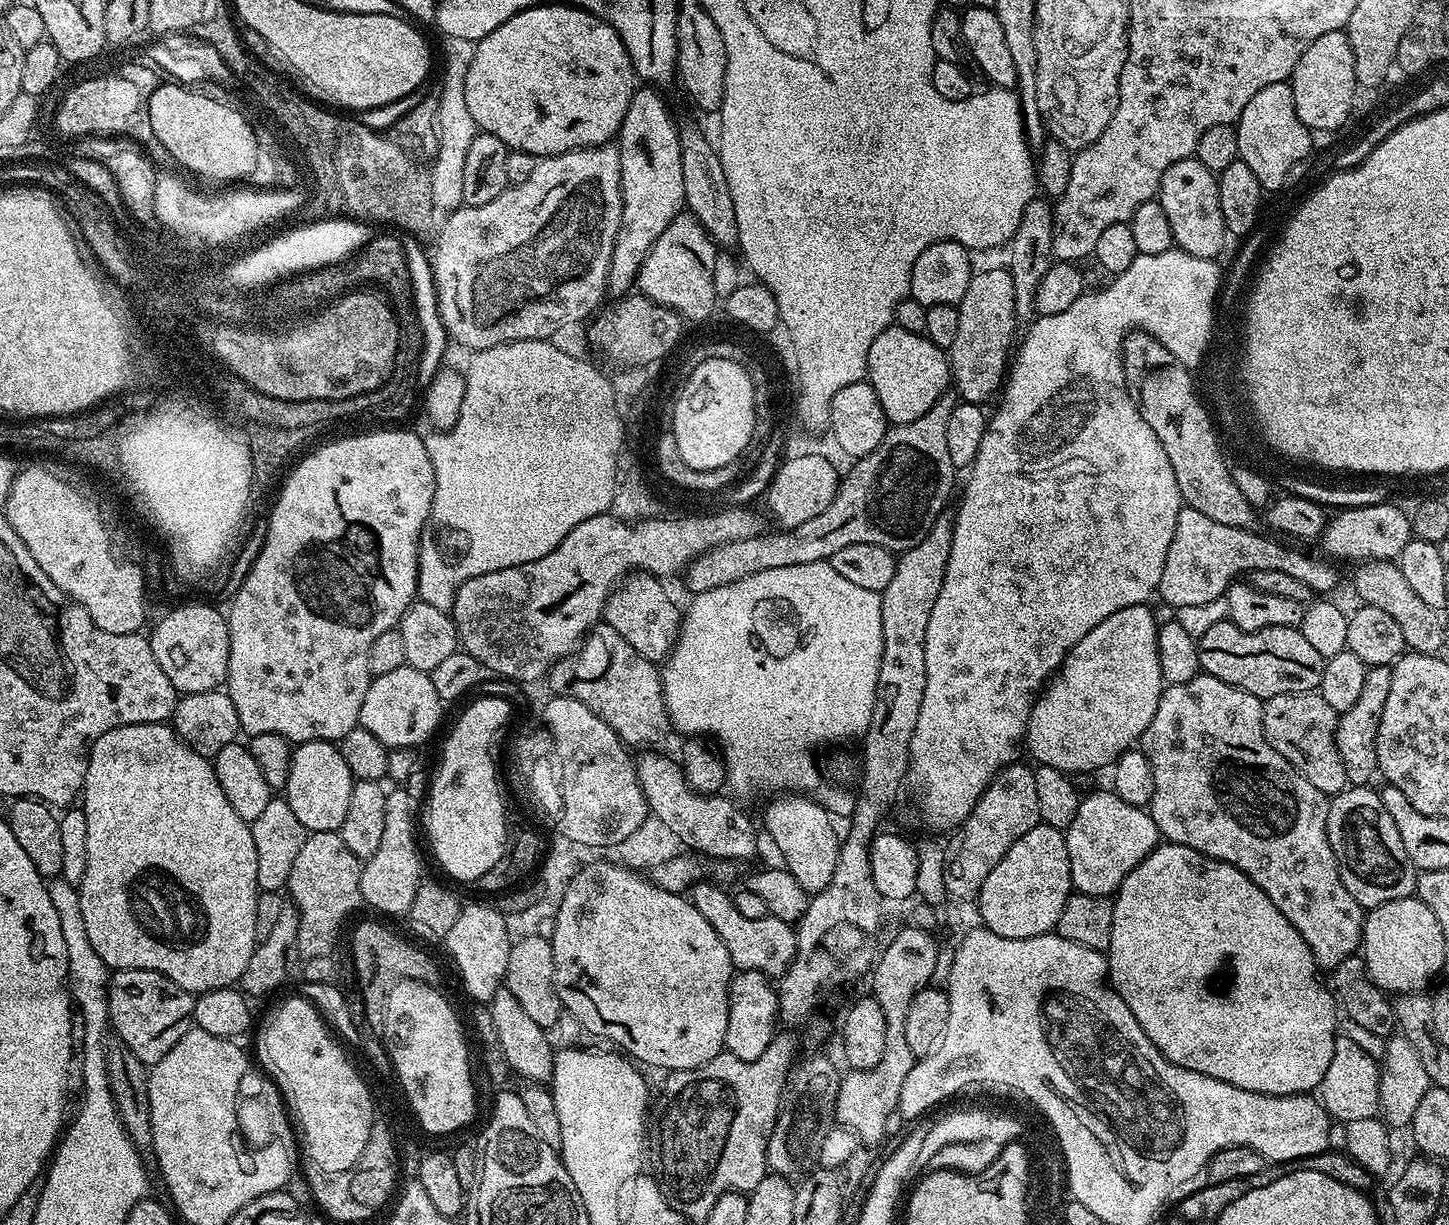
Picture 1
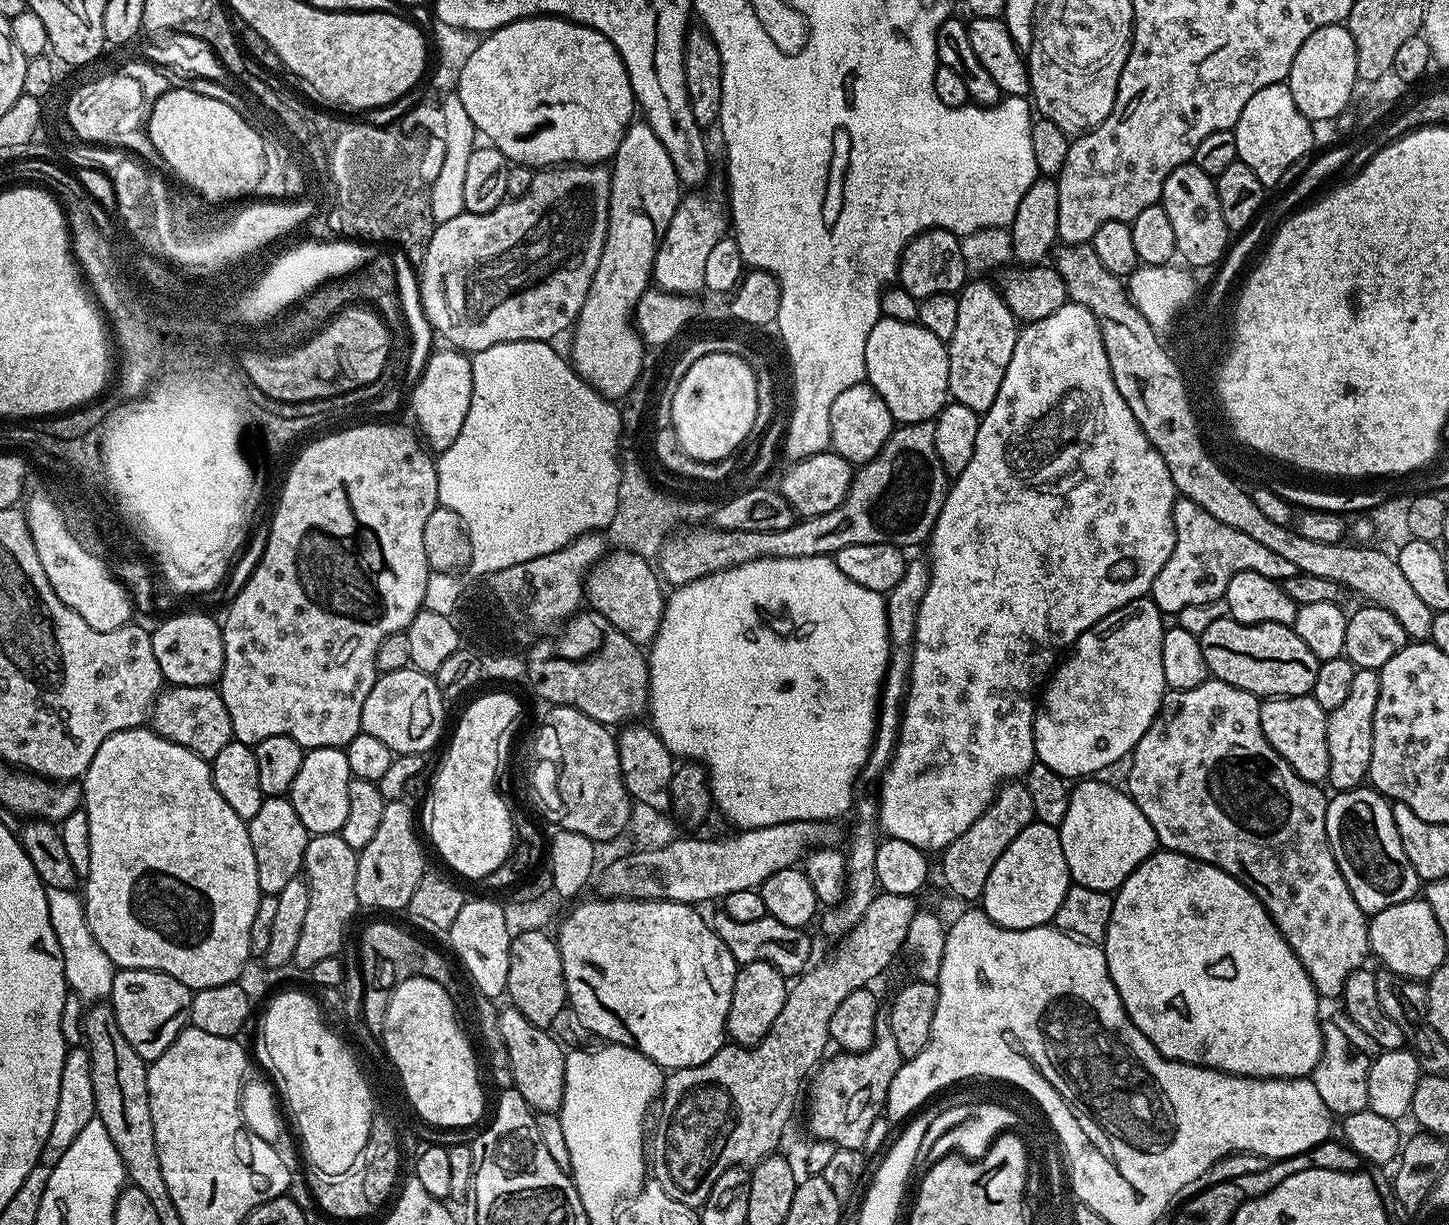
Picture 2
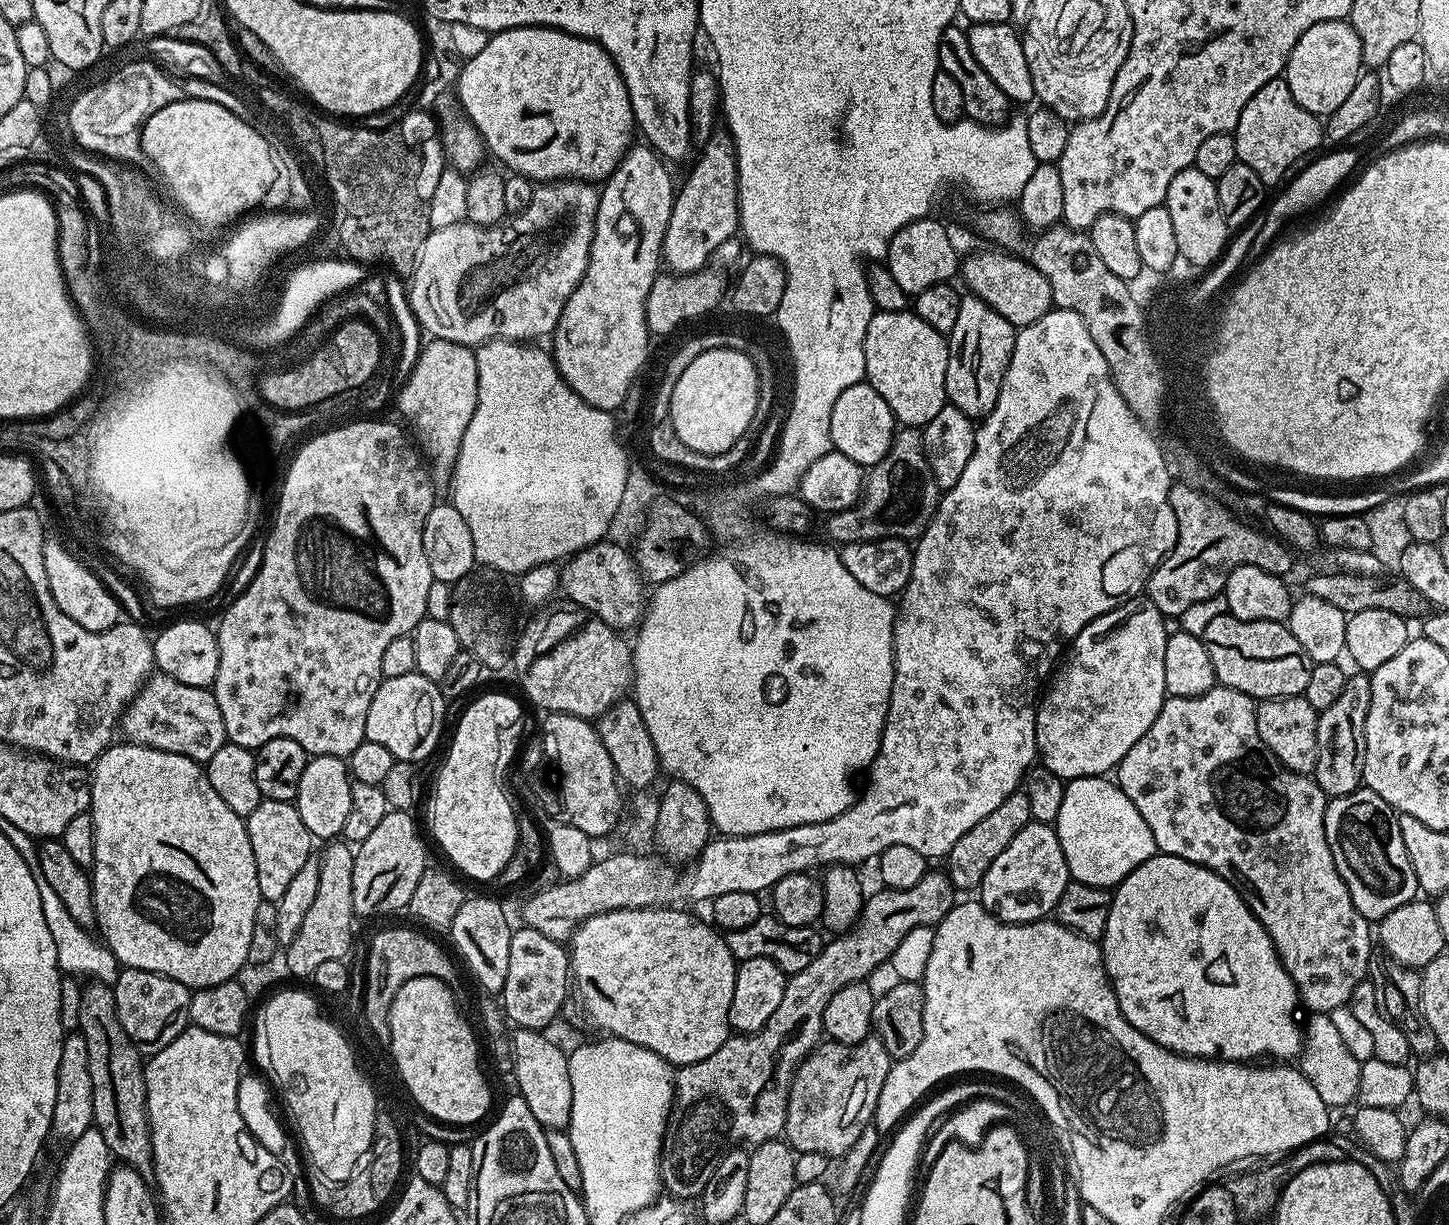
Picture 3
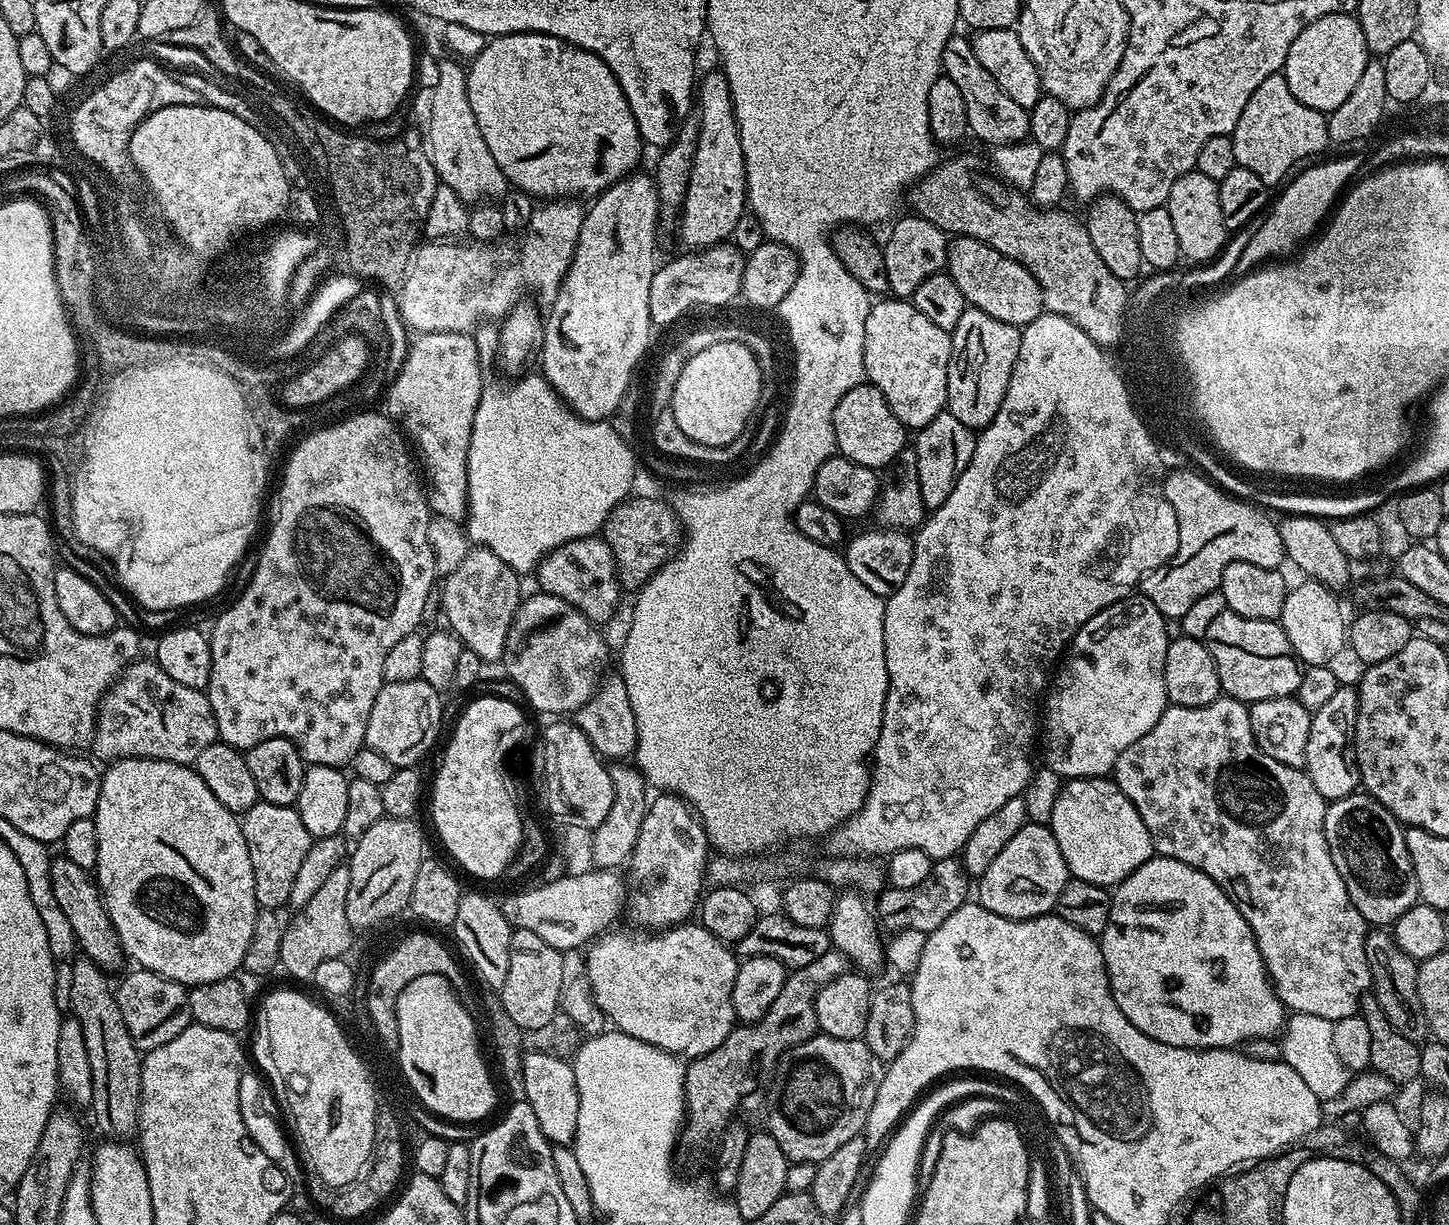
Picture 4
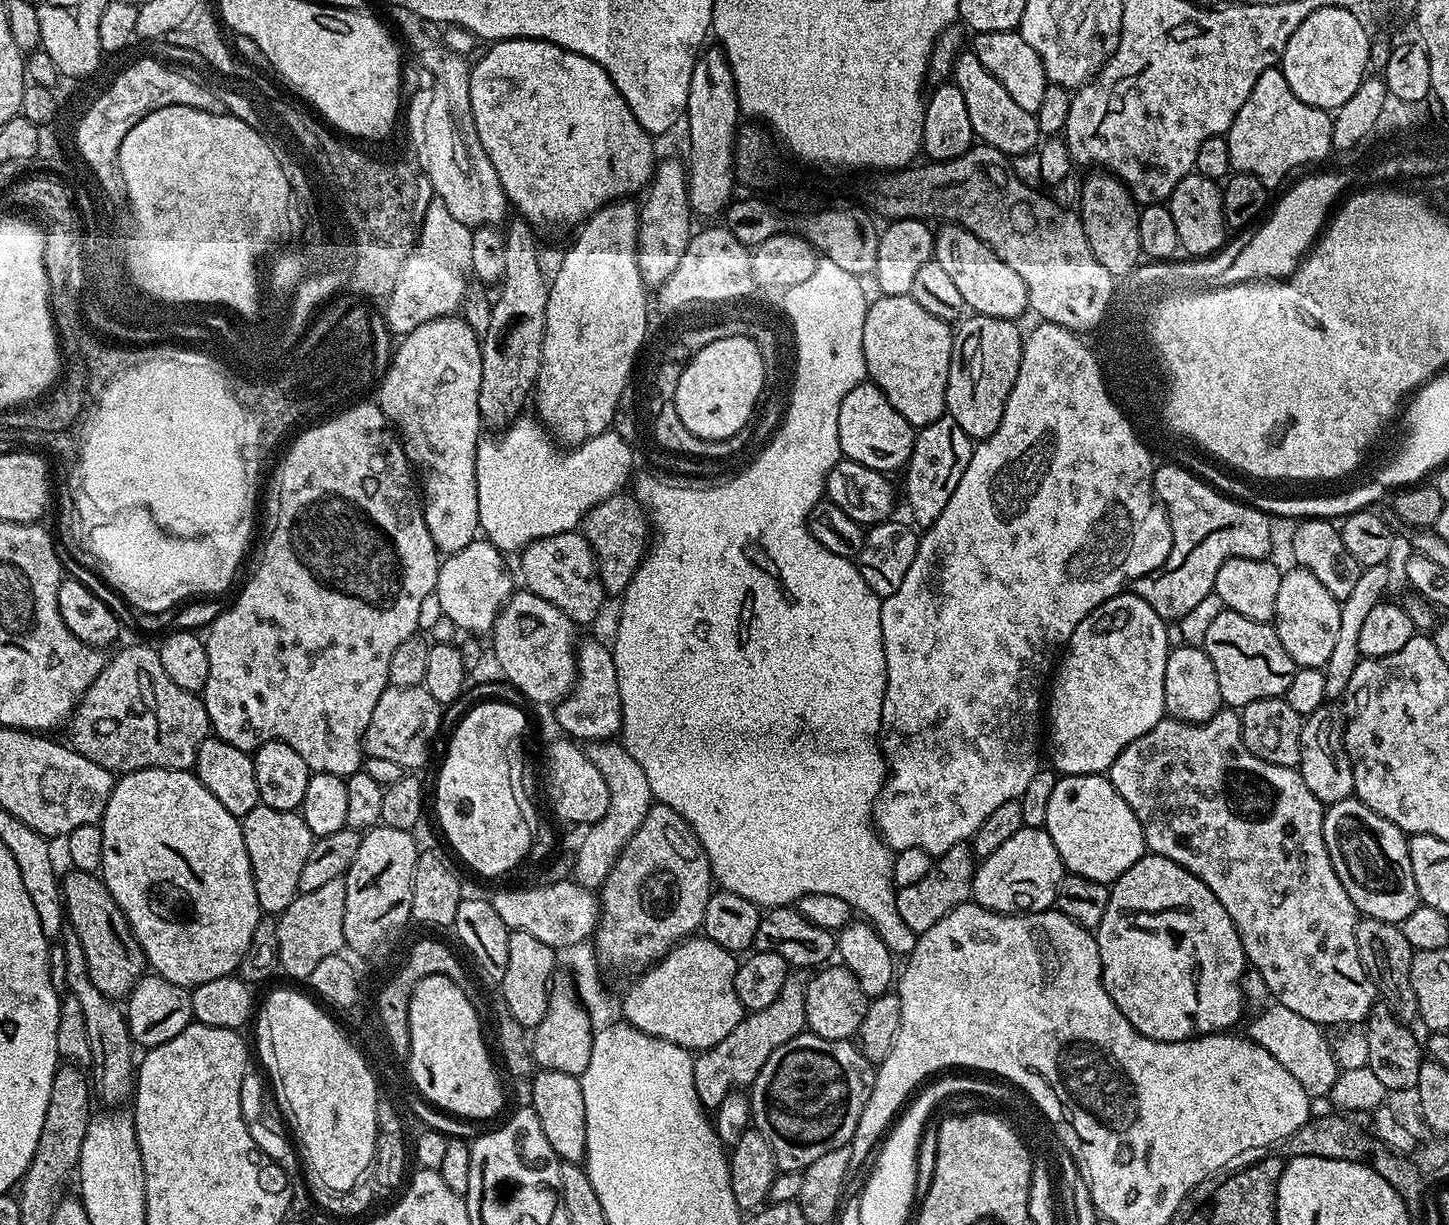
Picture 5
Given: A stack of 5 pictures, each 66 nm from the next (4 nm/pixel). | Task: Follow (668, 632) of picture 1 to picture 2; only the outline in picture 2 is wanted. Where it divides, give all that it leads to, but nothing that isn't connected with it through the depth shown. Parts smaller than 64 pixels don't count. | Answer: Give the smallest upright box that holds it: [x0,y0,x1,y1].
[584,550,666,646]

